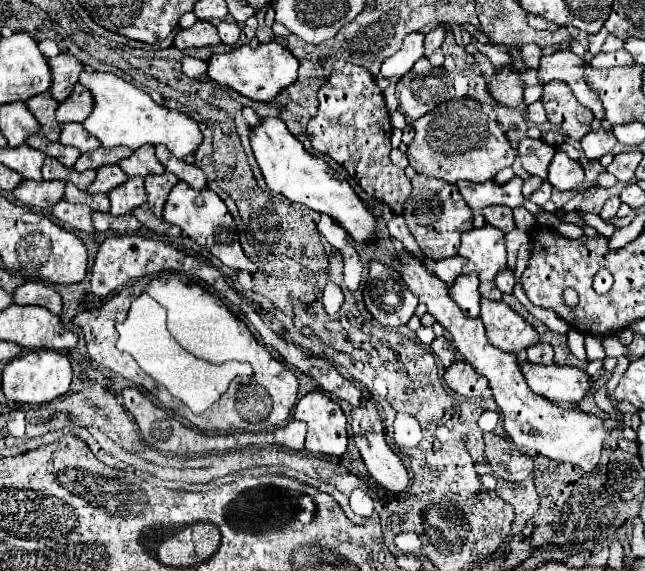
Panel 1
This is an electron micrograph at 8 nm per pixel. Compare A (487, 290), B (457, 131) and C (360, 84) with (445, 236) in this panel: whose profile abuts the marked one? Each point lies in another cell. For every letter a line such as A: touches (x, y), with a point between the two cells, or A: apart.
A: apart
B: touches (435, 178)
C: touches (407, 197)

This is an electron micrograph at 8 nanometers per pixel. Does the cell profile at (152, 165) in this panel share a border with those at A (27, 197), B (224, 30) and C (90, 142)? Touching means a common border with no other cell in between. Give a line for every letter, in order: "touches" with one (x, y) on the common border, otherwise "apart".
A: apart
B: apart
C: apart

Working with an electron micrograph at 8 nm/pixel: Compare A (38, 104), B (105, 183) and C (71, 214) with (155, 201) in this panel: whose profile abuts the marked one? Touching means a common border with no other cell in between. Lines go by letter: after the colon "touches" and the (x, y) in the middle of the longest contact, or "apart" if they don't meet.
A: apart
B: apart
C: apart

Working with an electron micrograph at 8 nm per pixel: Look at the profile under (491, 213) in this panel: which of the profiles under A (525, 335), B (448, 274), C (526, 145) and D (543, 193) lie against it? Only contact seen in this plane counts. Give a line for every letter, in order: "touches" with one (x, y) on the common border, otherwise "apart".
A: apart
B: apart
C: apart
D: apart

